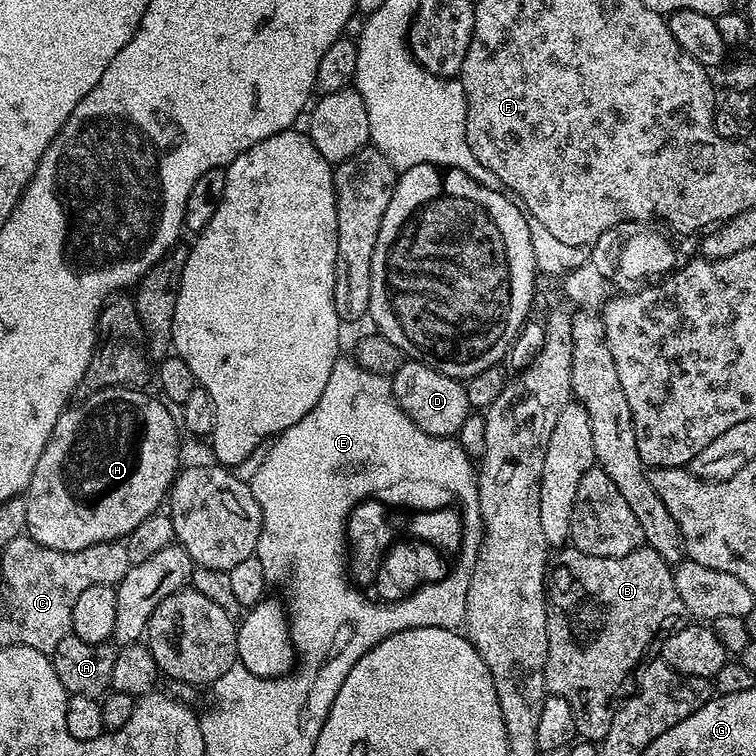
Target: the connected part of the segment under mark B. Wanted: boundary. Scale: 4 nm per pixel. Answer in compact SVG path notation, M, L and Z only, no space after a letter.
M571 546L561 547L557 552L560 553L557 556L555 553L546 580L548 657L544 667L544 686L551 695L561 696L570 702L577 737L584 742L599 742L606 738L612 721L614 708L608 704L608 699L645 659L644 651L651 646L652 639L687 621L690 613L674 586L673 569L650 547L641 546L618 558L582 554Z

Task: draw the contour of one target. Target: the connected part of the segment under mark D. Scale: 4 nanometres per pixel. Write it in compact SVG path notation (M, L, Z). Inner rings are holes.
M405 359L401 368L390 377L392 393L398 406L426 434L455 437L462 422L470 414L466 387L461 381L450 378L417 360Z

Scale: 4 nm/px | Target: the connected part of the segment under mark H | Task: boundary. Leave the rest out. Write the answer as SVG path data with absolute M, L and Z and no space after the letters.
M107 388L64 409L26 489L26 532L34 542L50 550L73 552L98 542L123 541L138 522L146 522L163 500L165 503L181 467L182 432L177 417L168 413L169 405L146 393L135 388Z

